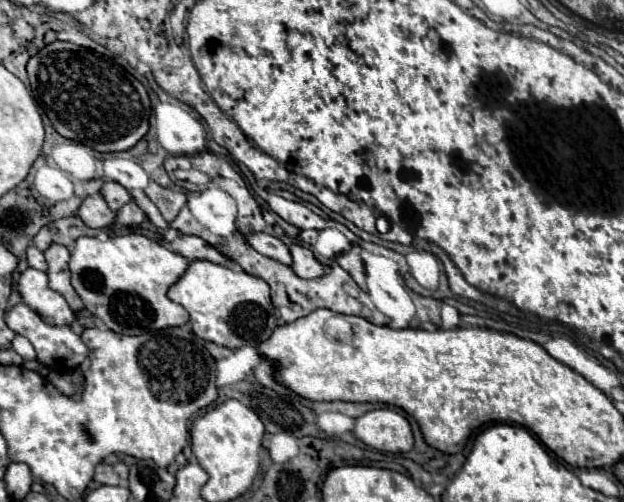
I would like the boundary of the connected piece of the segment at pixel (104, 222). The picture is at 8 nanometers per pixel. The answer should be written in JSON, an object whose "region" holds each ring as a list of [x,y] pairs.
{"region":[[[86,197],[80,205],[80,211],[78,211],[78,217],[88,225],[88,227],[94,227],[94,229],[106,229],[110,225],[114,225],[114,217],[116,213],[106,205],[104,197]]]}

